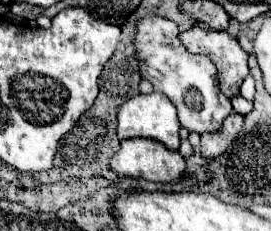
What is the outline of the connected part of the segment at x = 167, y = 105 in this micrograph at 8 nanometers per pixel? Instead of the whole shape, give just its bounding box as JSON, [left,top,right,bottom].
[117,92,179,150]

